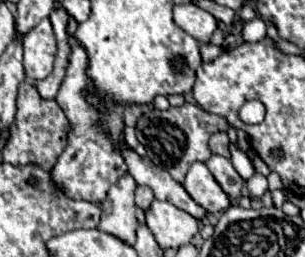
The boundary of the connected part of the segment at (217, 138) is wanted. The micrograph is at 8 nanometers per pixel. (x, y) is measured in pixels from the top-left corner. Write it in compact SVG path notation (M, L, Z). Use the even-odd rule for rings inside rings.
M225 131L213 133L211 139L209 139L209 149L211 149L211 153L229 157L229 137L227 137L227 133Z

